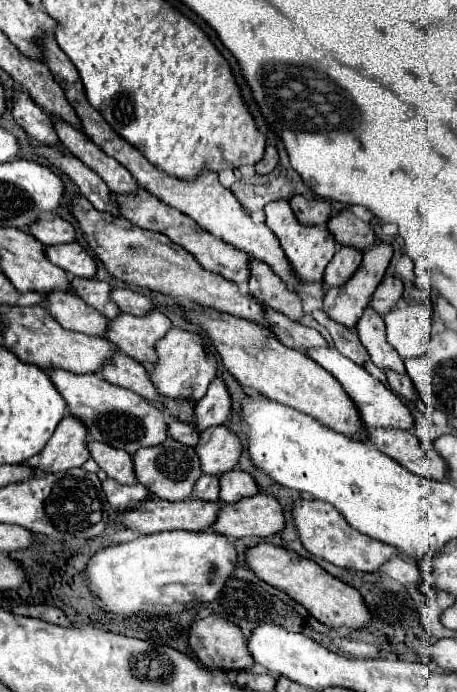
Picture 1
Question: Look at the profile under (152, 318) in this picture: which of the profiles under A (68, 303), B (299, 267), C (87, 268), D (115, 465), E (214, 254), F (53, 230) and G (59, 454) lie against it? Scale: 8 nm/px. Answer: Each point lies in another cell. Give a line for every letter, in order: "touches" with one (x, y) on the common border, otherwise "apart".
A: touches (106, 329)
B: apart
C: apart
D: apart
E: apart
F: apart
G: apart

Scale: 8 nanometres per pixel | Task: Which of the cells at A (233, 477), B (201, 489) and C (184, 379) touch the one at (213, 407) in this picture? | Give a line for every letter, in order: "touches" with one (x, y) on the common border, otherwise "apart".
A: apart
B: apart
C: touches (207, 390)

